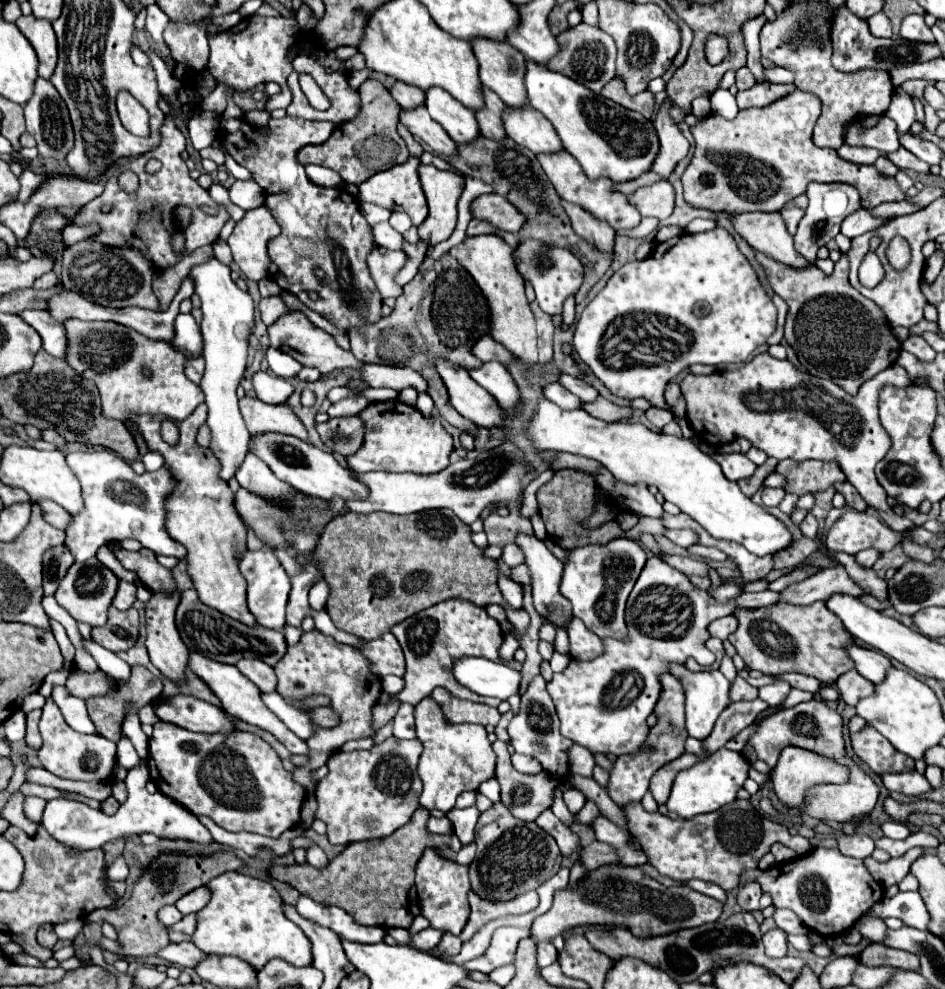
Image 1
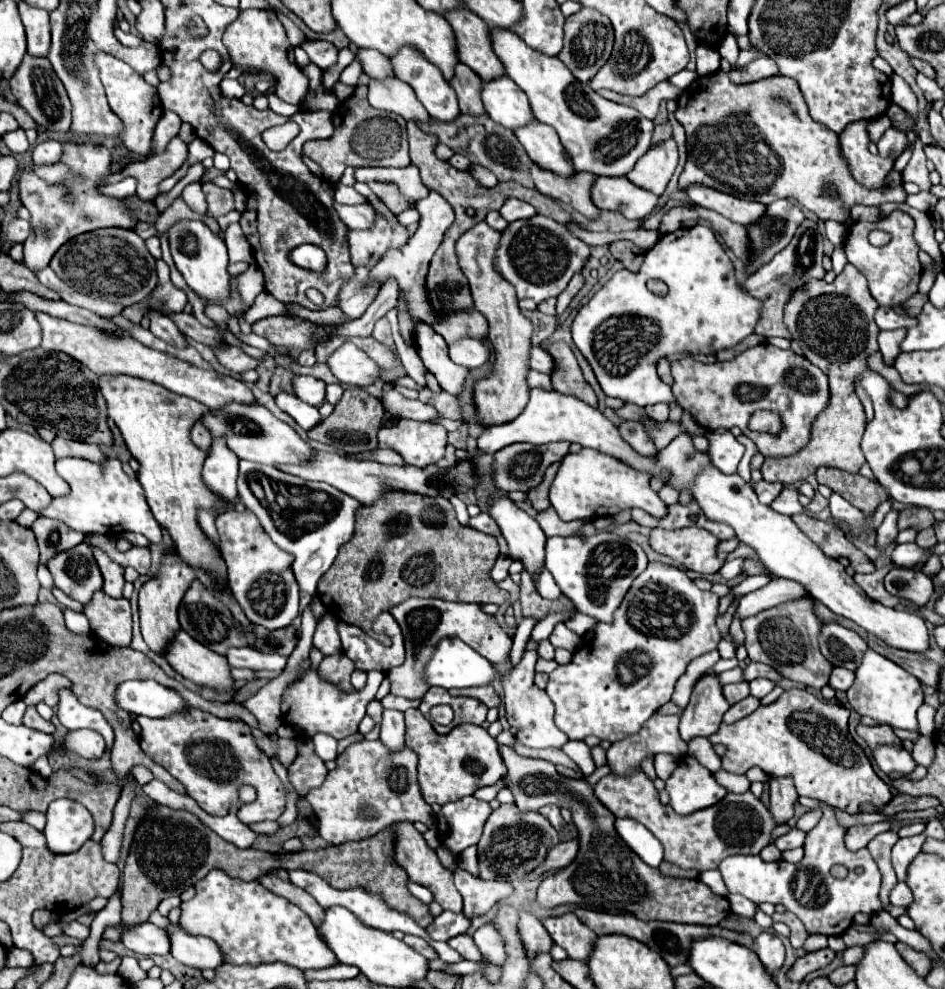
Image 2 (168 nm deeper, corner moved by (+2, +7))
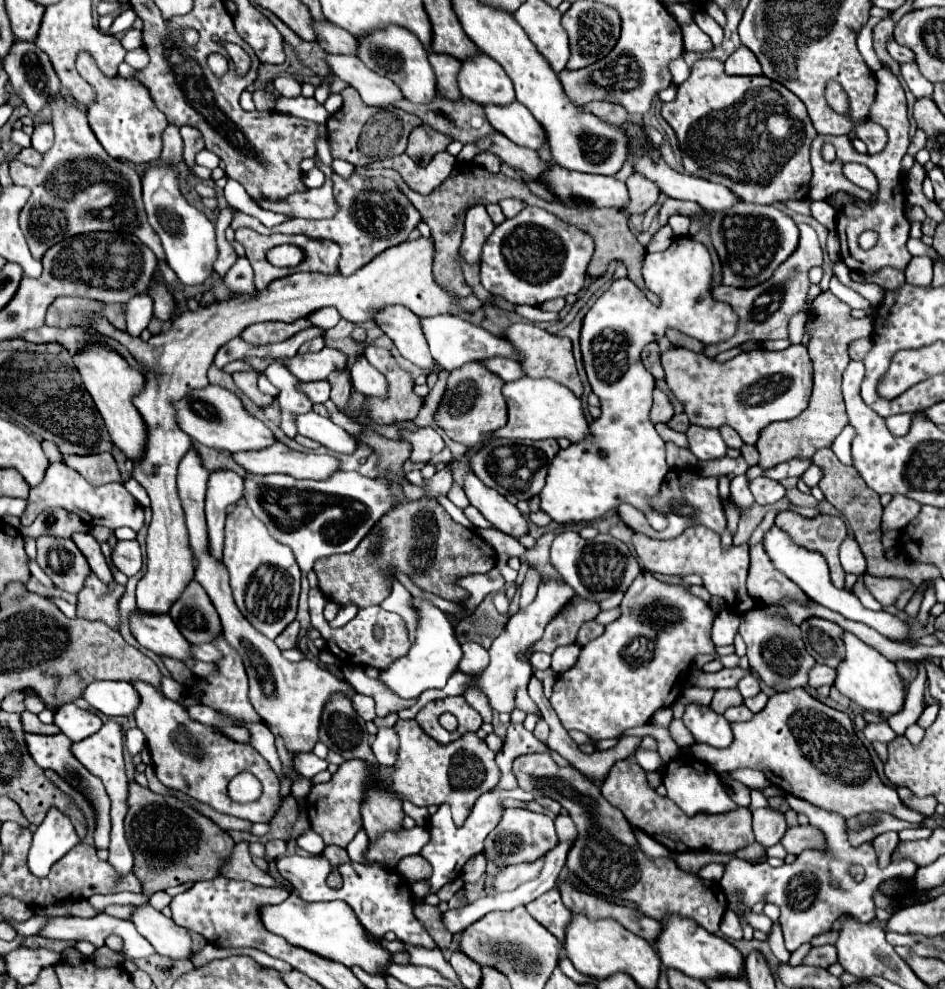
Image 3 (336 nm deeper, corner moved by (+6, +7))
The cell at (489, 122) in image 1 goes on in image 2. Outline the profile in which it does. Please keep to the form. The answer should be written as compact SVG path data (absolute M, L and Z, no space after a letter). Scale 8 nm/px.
M458 63L454 67L454 77L450 79L450 85L458 95L460 113L470 113L470 115L484 113L482 99L480 99L482 79L470 67L466 67L464 63Z

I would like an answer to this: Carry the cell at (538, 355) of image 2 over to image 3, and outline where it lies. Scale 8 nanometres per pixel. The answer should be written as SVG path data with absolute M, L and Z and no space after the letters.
M436 315L430 319L422 319L422 329L428 339L432 357L446 371L454 371L454 369L462 367L464 363L484 361L490 357L510 357L514 361L522 361L522 353L518 353L518 349L514 349L514 345L510 345L510 341L504 341L504 337L496 337L496 335L488 333L486 329L460 319L458 315Z

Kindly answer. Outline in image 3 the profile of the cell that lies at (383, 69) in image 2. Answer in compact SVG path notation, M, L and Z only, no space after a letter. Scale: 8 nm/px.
M314 21L314 29L316 29L318 43L328 53L356 55L356 51L358 51L358 39L354 39L344 29L340 29L340 27L332 25L332 23L318 23L318 21Z

